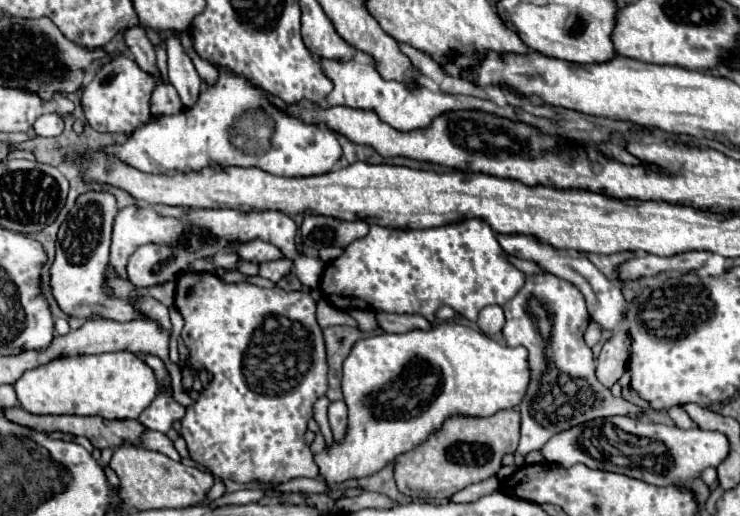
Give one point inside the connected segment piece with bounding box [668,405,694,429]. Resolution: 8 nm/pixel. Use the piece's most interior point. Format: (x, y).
(680, 417)

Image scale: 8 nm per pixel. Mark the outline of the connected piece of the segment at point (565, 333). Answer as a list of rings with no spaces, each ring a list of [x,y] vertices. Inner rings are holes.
[[[552,273],[526,277],[526,285],[504,305],[504,315],[506,325],[502,333],[506,343],[510,347],[524,345],[528,349],[532,371],[532,381],[524,401],[520,403],[522,437],[514,453],[516,467],[524,463],[524,457],[530,451],[542,449],[552,435],[574,425],[598,417],[644,415],[644,409],[624,397],[614,397],[612,391],[596,379],[596,363],[590,347],[584,343],[584,331],[590,323],[590,315],[586,311],[584,295],[572,283],[558,279]]]

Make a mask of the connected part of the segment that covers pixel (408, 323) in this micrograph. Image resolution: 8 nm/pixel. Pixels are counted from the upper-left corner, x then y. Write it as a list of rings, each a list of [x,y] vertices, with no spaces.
[[[376,313],[376,319],[386,333],[404,333],[420,327],[422,331],[428,331],[430,323],[420,315],[396,315],[396,313]]]

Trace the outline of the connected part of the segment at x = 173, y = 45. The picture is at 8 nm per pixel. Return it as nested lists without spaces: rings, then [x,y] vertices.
[[[178,37],[166,39],[166,47],[168,47],[168,79],[176,87],[182,105],[188,109],[192,107],[192,103],[196,103],[200,95],[202,79],[196,73],[194,63],[190,61]]]

